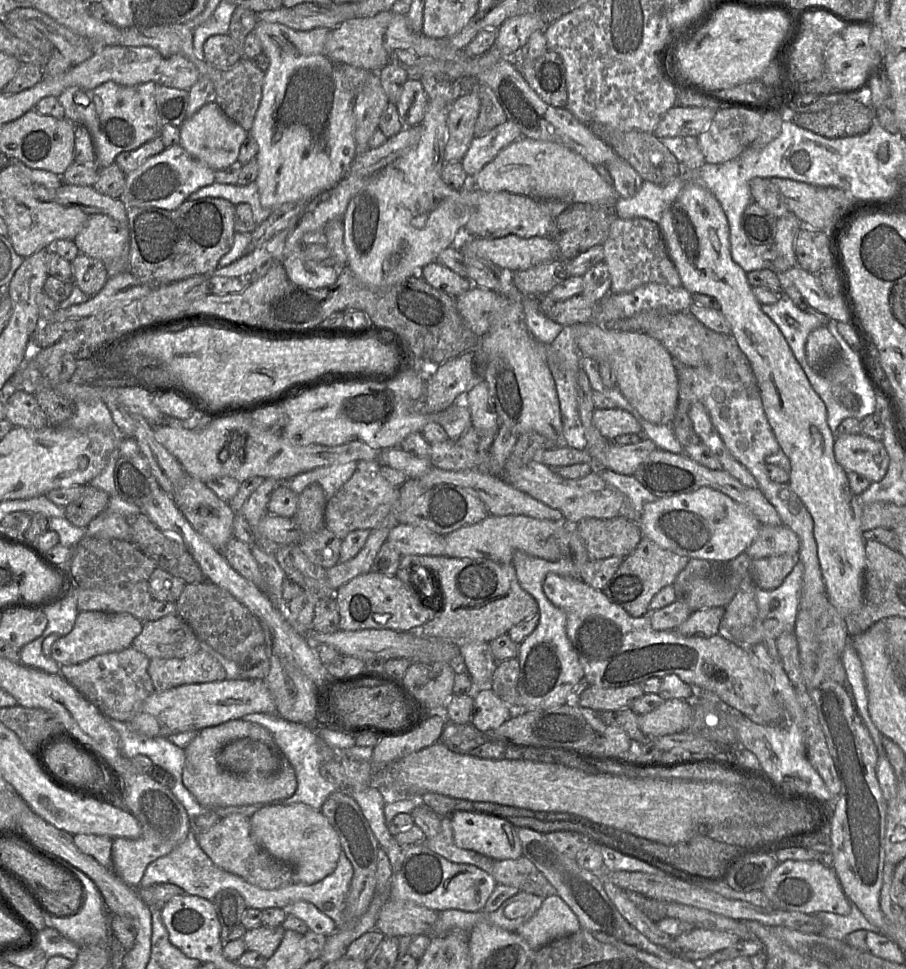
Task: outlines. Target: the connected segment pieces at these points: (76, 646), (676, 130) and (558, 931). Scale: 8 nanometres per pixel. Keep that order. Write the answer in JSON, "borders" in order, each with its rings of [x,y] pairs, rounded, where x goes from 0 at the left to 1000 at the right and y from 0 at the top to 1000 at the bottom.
{"borders":[[[[87,632],[77,653],[60,663],[56,679],[66,686],[81,686],[111,675],[132,673],[146,666],[156,653],[157,645],[153,639],[140,633]]],[[[746,107],[731,120],[720,138],[727,143],[769,141],[783,132],[789,116],[790,114],[779,110],[755,110]]],[[[610,924],[600,927],[591,943],[571,959],[592,981],[611,969],[639,961],[641,955],[625,931],[617,924]]]]}

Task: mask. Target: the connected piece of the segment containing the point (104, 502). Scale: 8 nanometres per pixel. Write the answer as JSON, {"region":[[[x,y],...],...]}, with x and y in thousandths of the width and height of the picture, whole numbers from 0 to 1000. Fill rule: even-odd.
{"region":[[[98,499],[94,501],[94,505],[87,516],[71,523],[71,535],[91,545],[95,545],[103,536],[114,529],[120,520],[120,511],[116,508]]]}

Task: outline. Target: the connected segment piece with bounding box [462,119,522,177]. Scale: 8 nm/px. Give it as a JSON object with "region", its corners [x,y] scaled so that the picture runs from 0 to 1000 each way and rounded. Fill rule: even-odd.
{"region":[[[560,123],[533,140],[524,141],[510,164],[517,183],[525,181],[542,167],[557,152],[575,141],[573,131]]]}

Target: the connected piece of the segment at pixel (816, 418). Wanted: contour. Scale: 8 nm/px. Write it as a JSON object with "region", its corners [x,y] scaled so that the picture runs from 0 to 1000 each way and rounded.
{"region":[[[758,187],[748,203],[731,220],[726,233],[753,295],[763,303],[777,303],[791,310],[794,320],[806,335],[807,346],[829,378],[848,436],[861,463],[872,476],[870,498],[897,536],[897,550],[912,613],[927,635],[934,639],[950,627],[954,620],[956,557],[950,543],[953,521],[947,512],[940,511],[937,507],[933,490],[935,488],[922,474],[922,448],[913,437],[912,419],[894,397],[859,337],[840,320],[840,314],[832,305],[825,289],[825,282],[809,269],[806,261],[804,228],[794,207],[783,195],[776,189]]]}

